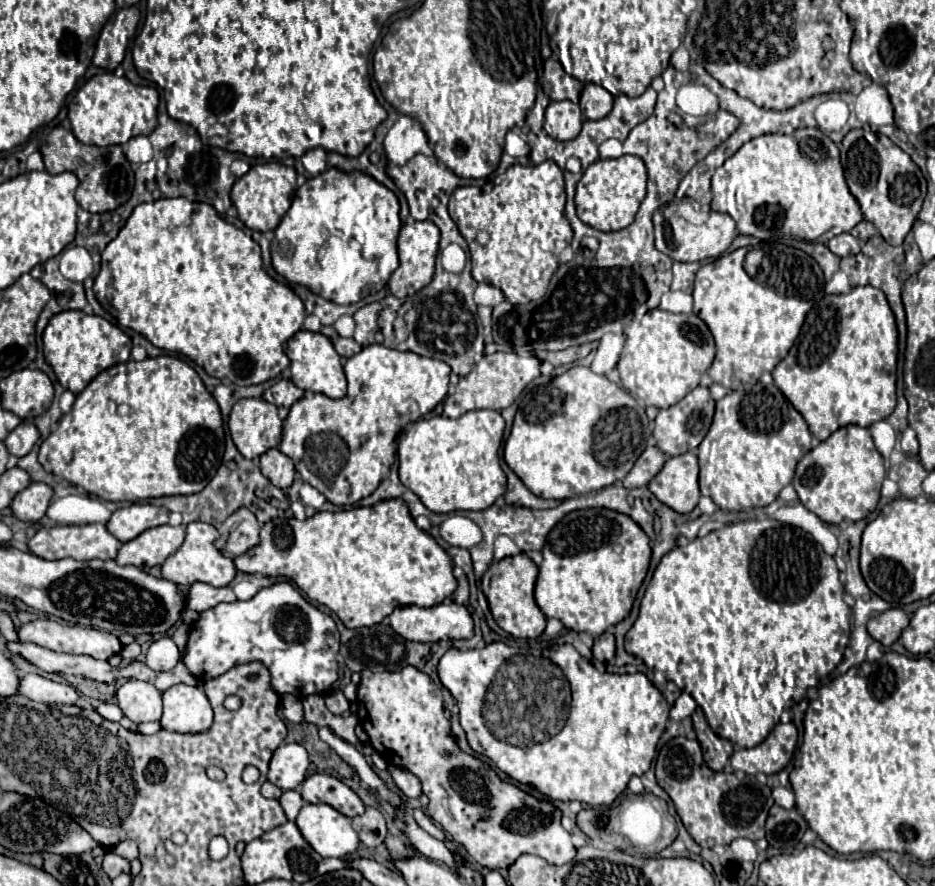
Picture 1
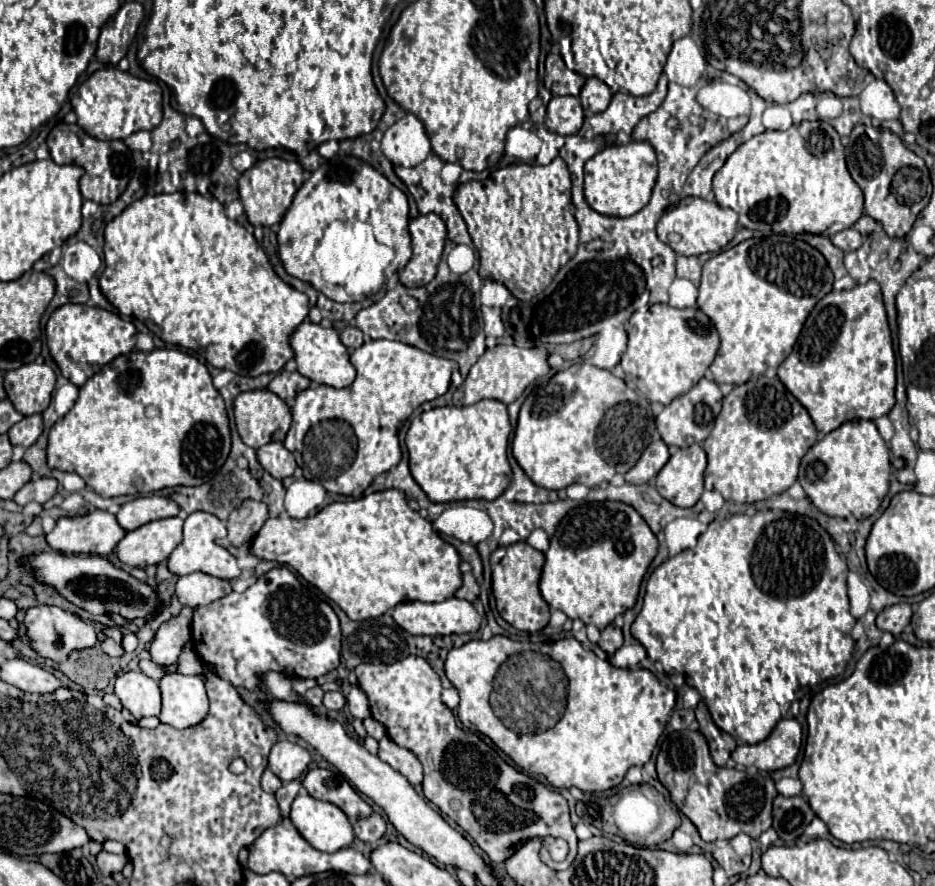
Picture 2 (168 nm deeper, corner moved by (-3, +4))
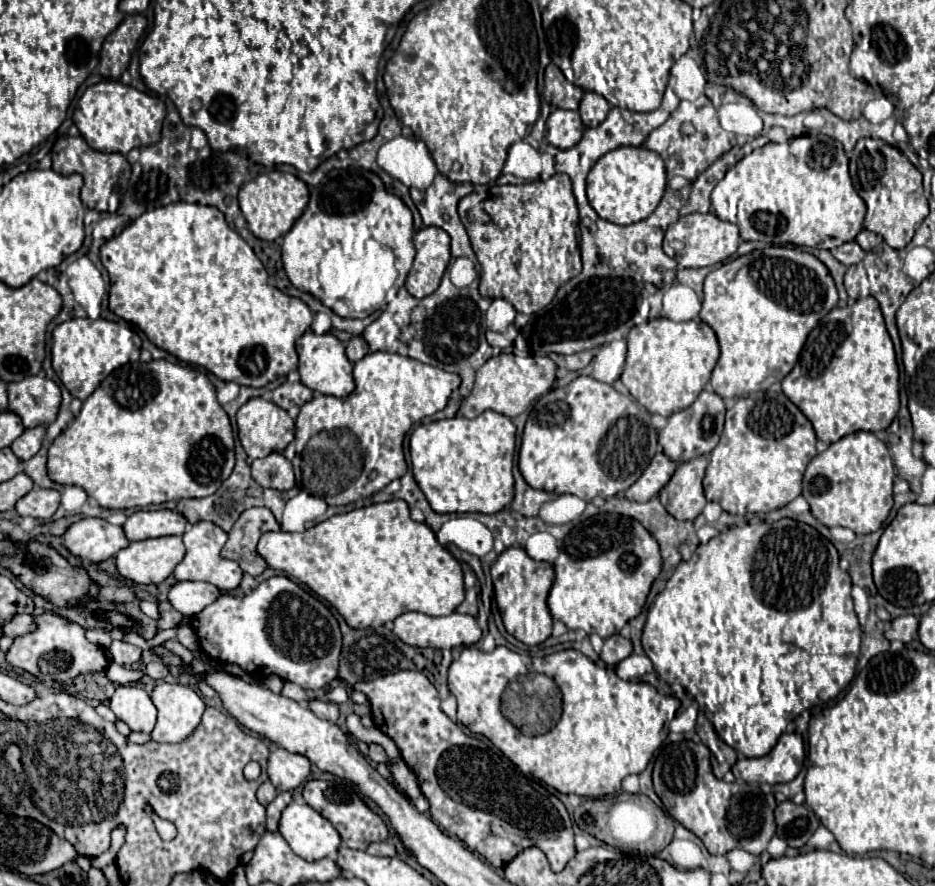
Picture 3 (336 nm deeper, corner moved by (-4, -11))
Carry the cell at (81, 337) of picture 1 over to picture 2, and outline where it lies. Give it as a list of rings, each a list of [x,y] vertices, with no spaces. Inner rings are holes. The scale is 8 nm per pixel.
[[[65,304],[57,308],[45,328],[47,344],[53,360],[61,374],[75,386],[83,386],[89,376],[95,374],[95,366],[105,366],[121,354],[129,354],[135,348],[137,330],[133,322],[123,320],[119,314],[87,306],[87,304]]]

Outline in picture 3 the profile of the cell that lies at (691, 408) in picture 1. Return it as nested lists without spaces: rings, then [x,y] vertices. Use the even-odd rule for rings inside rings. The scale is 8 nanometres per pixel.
[[[702,391],[700,397],[690,407],[674,413],[668,419],[668,425],[658,433],[658,443],[662,445],[664,455],[668,455],[674,463],[684,463],[694,457],[710,453],[718,445],[718,439],[722,435],[724,413],[726,413],[724,401],[716,393]]]

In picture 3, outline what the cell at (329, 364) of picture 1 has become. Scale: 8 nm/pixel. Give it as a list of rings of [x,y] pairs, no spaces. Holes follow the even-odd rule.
[[[306,331],[298,341],[296,341],[296,353],[298,353],[298,373],[302,377],[302,383],[318,391],[322,395],[332,395],[332,397],[348,397],[354,391],[354,377],[352,377],[352,363],[348,361],[344,353],[344,345],[332,335],[316,335],[312,331]]]

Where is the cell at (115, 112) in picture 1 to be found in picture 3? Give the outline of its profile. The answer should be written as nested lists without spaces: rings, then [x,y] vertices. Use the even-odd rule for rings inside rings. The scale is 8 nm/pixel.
[[[100,81],[84,91],[74,111],[74,125],[86,143],[102,153],[122,153],[126,155],[134,147],[146,147],[160,141],[162,121],[166,117],[166,107],[158,97],[146,95],[120,81]]]

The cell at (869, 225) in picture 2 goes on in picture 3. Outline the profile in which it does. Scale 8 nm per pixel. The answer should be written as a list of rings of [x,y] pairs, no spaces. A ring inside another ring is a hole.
[[[862,229],[862,231],[856,235],[856,243],[858,243],[864,251],[873,250],[874,247],[878,247],[882,241],[881,236],[871,231],[866,231],[866,229]]]

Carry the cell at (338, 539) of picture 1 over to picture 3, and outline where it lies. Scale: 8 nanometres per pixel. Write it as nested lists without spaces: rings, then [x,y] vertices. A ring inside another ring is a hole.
[[[400,499],[334,515],[302,533],[264,533],[258,543],[258,555],[268,567],[284,571],[288,577],[308,585],[314,593],[326,599],[352,629],[380,627],[408,611],[442,617],[454,613],[464,601],[460,563],[436,541],[434,531],[426,523],[410,519],[408,505]]]

